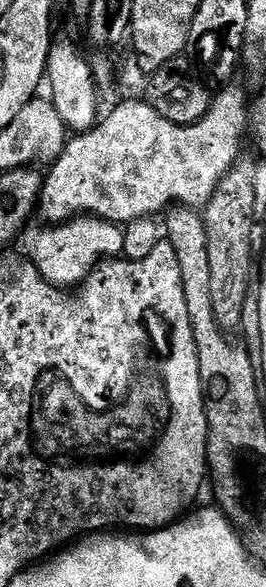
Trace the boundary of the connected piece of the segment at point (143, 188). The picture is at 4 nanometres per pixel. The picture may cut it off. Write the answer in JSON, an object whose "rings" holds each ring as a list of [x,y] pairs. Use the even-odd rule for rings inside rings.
{"rings":[[[229,88],[226,92],[216,93],[213,107],[209,113],[203,117],[198,124],[173,124],[167,118],[163,118],[153,108],[152,104],[144,99],[133,100],[137,98],[129,98],[126,104],[121,104],[109,117],[102,119],[100,123],[89,129],[84,134],[77,134],[66,143],[65,149],[61,151],[60,156],[52,161],[53,169],[50,170],[49,176],[44,177],[41,186],[41,199],[39,201],[40,215],[45,215],[49,220],[65,220],[68,216],[77,216],[80,212],[90,212],[89,216],[98,220],[103,220],[118,226],[130,224],[132,220],[138,220],[144,216],[153,216],[166,211],[167,206],[176,202],[181,206],[205,206],[208,205],[210,199],[215,194],[215,190],[219,186],[219,182],[233,167],[235,159],[238,157],[237,147],[241,144],[241,134],[245,130],[245,96],[237,88]]]}

